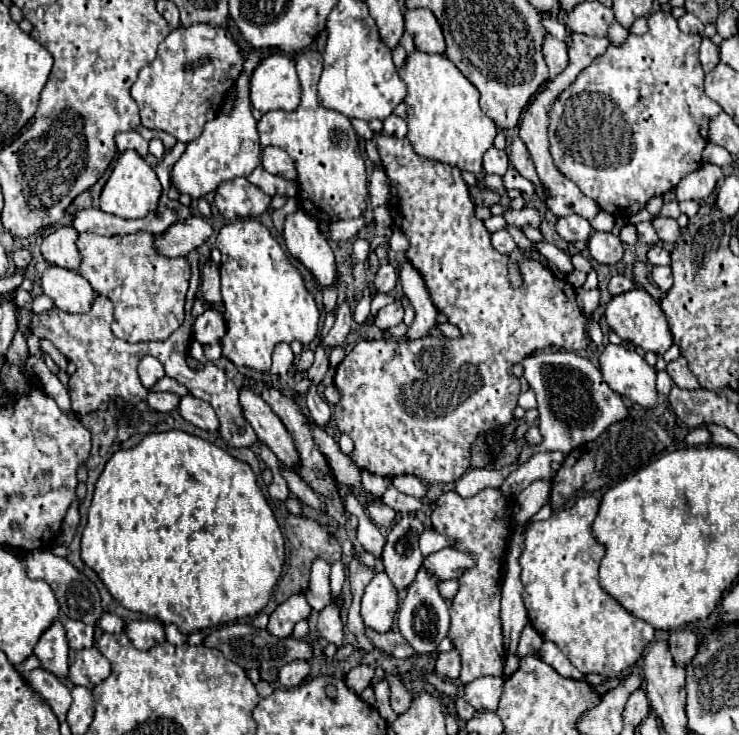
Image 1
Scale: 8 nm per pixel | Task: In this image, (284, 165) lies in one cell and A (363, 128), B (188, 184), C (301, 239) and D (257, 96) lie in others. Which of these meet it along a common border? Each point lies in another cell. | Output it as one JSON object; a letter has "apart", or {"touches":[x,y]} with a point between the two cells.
{"A":"apart","B":{"touches":[260,155]},"C":"apart","D":"apart"}

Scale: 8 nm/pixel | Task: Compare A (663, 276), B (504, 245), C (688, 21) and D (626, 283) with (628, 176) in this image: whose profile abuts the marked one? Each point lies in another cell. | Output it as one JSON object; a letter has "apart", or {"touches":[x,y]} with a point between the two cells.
{"A":"apart","B":"apart","C":{"touches":[685,33]},"D":"apart"}

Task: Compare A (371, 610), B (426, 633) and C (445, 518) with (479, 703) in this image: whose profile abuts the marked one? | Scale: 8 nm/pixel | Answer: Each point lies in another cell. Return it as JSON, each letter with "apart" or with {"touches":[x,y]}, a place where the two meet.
{"A":"apart","B":"apart","C":{"touches":[481,677]}}

